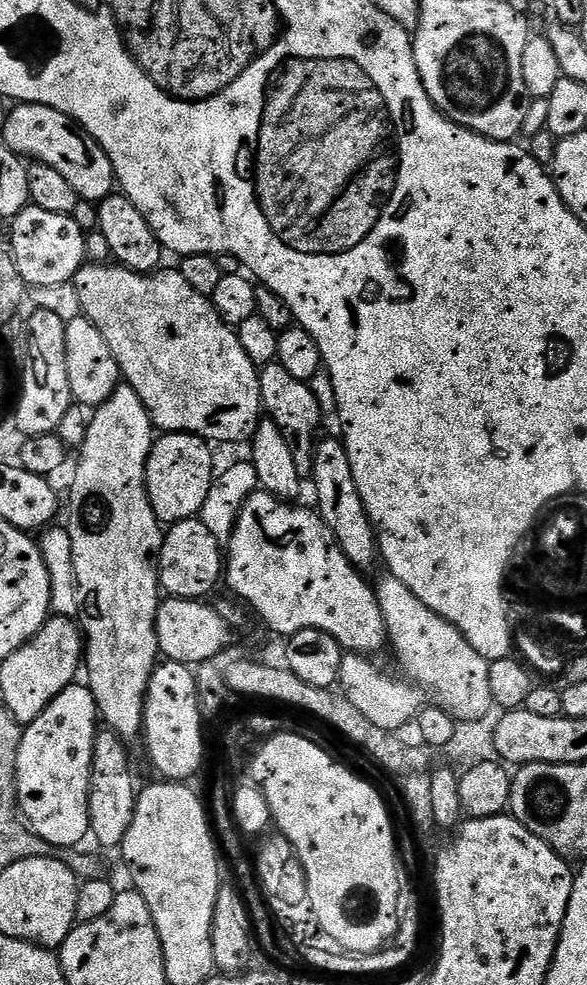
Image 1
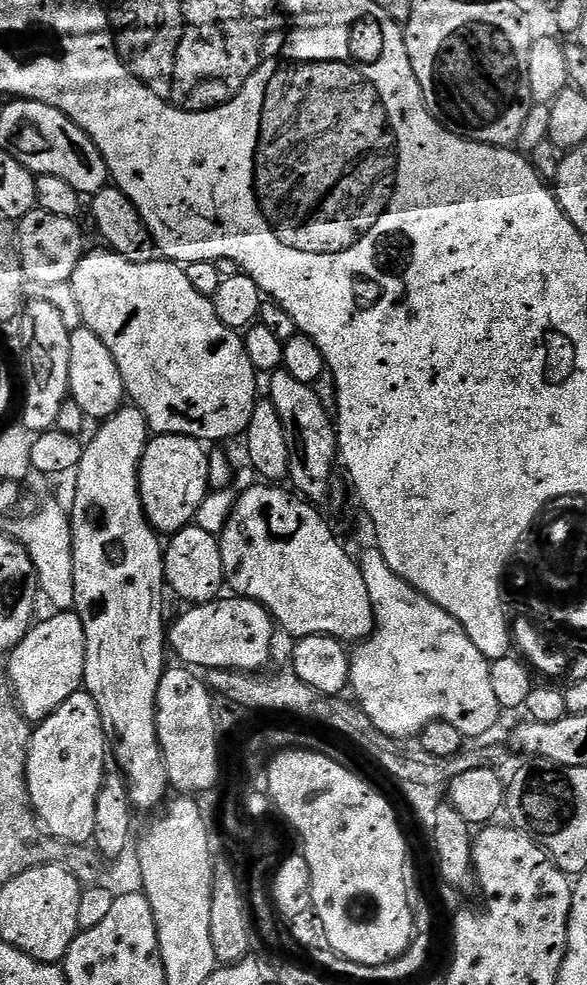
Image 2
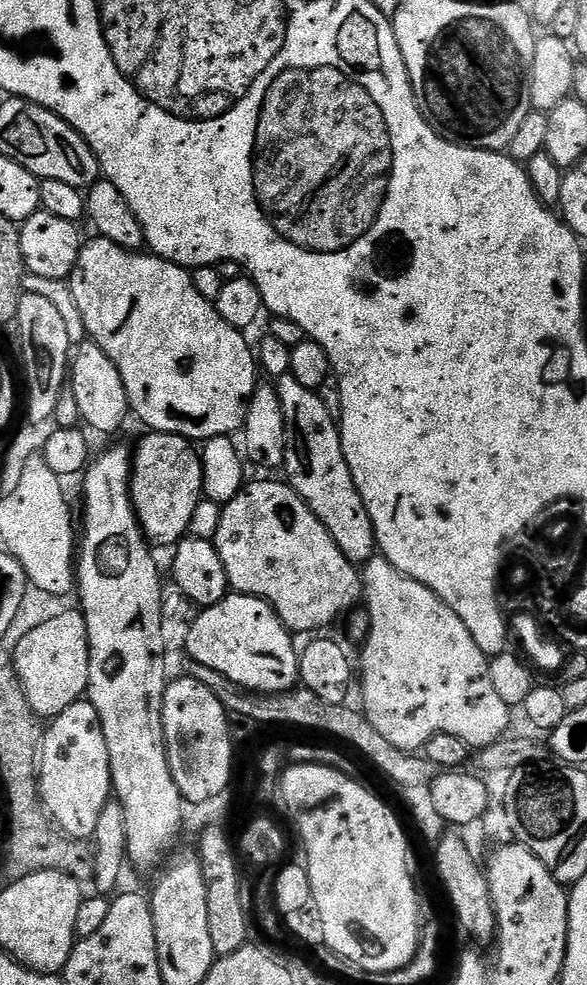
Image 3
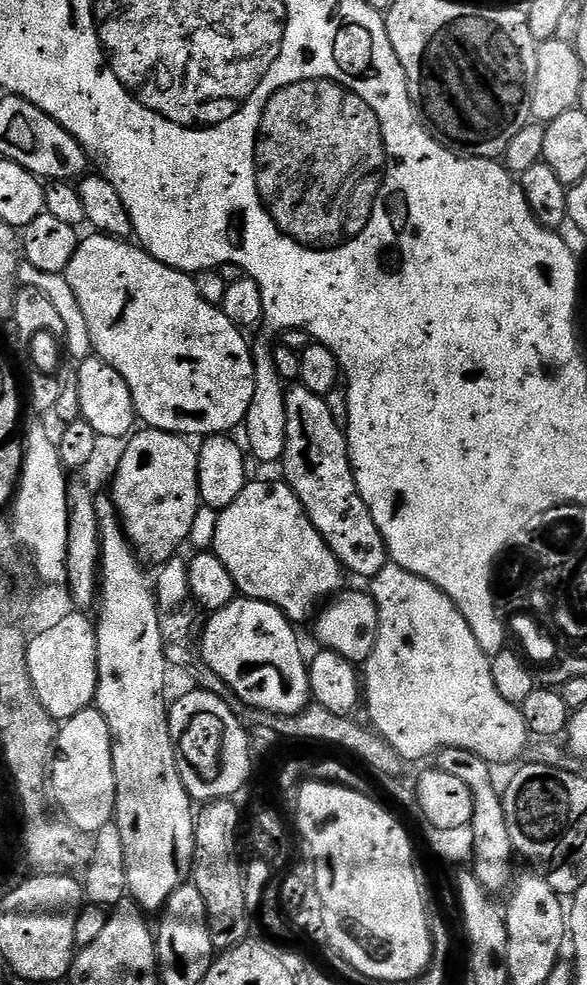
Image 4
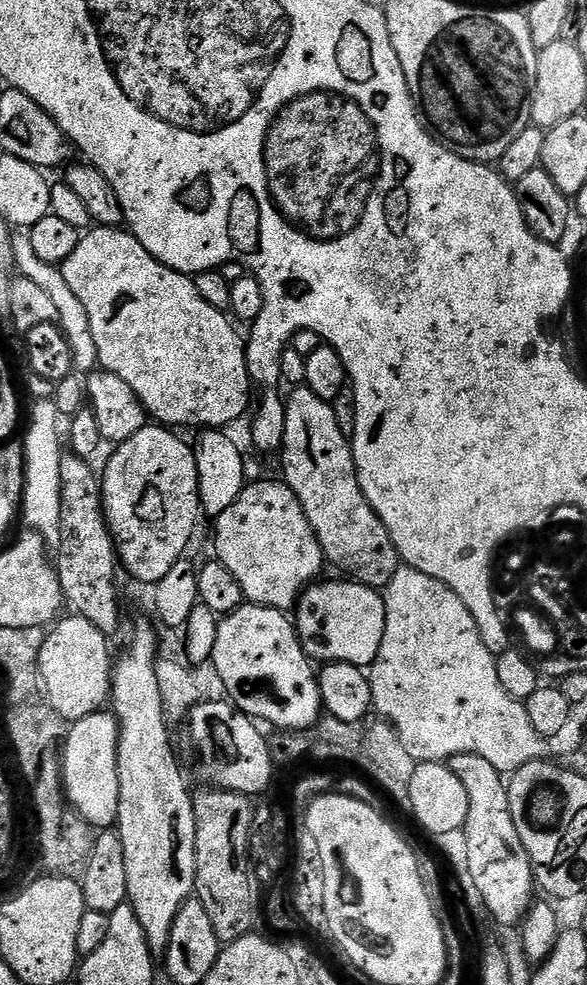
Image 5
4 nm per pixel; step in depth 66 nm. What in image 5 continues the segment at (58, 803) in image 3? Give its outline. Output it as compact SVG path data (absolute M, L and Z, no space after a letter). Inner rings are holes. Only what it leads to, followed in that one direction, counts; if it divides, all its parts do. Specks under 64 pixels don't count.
M101 710L86 718L75 721L67 729L62 744L62 792L67 803L76 807L76 812L96 830L108 830L116 824L118 802L120 801L120 767L118 766L118 742L120 741L120 721L111 711Z

